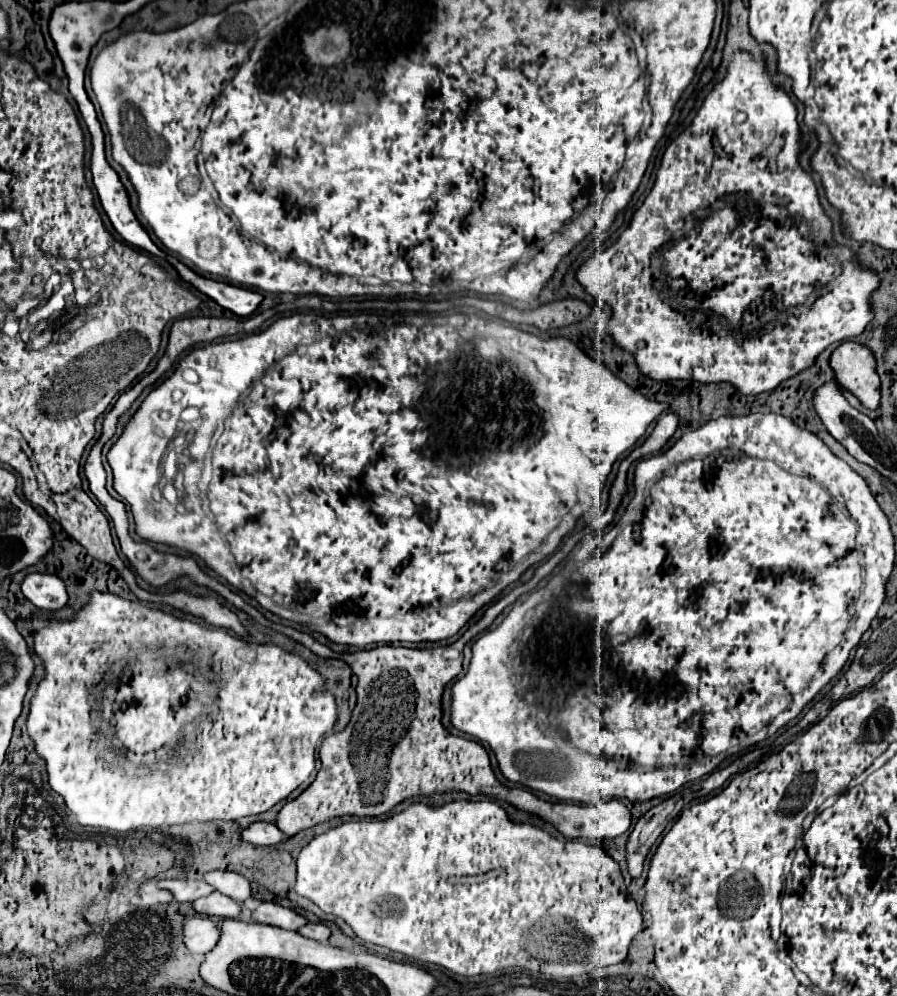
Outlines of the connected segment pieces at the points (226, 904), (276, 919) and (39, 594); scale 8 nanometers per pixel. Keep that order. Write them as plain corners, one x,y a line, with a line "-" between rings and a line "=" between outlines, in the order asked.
219,891
193,901
193,907
201,915
207,915
207,917
215,915
219,919
237,919
241,913
241,903
237,903
235,899
219,893
=
261,903
255,911
253,917
259,923
267,923
267,925
275,925
287,931
299,931
303,925
307,925
307,919
301,917
299,913
295,913
293,909
275,905
275,903
=
29,573
21,585
21,591
35,607
43,611
57,611
69,601
63,581
47,573

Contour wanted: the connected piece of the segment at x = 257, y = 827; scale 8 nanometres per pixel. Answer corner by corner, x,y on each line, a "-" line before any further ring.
253,823
241,833
241,837
251,845
277,845
287,839
275,823

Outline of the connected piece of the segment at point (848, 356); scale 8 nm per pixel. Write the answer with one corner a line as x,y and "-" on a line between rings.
843,343
831,355
831,367
839,385
851,391
863,407
879,409
879,377
875,373
873,353
857,343

